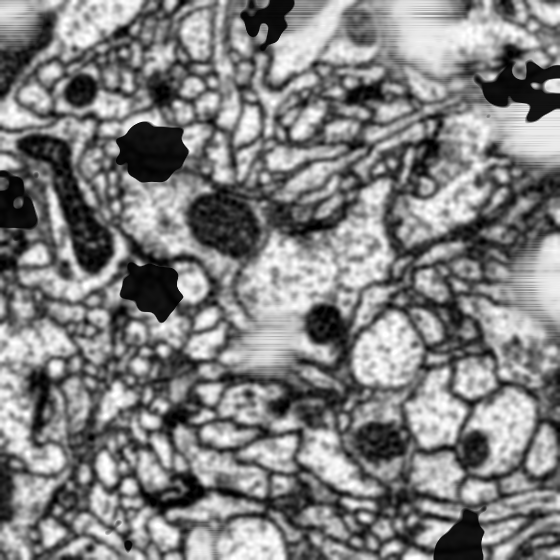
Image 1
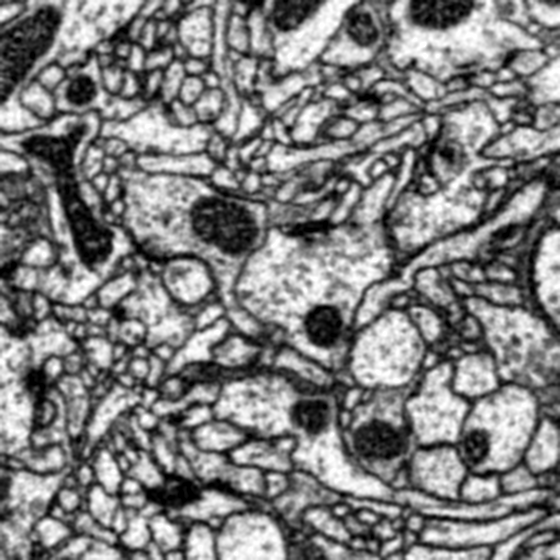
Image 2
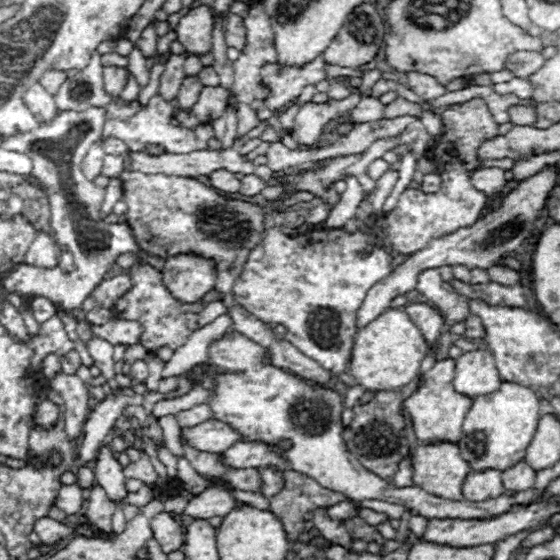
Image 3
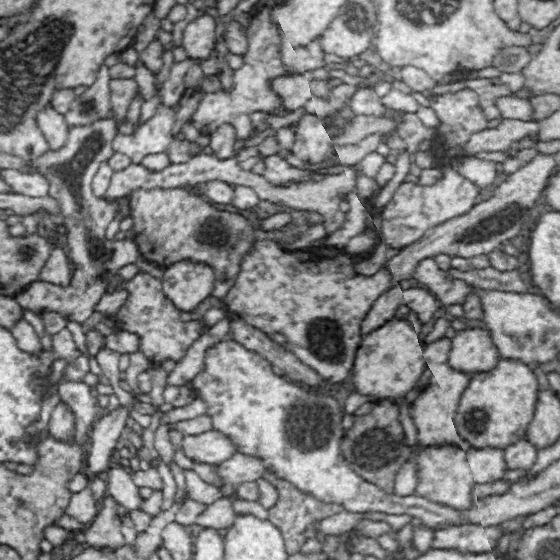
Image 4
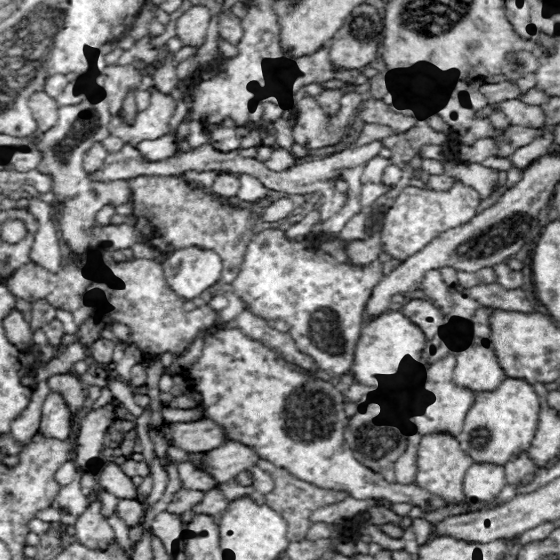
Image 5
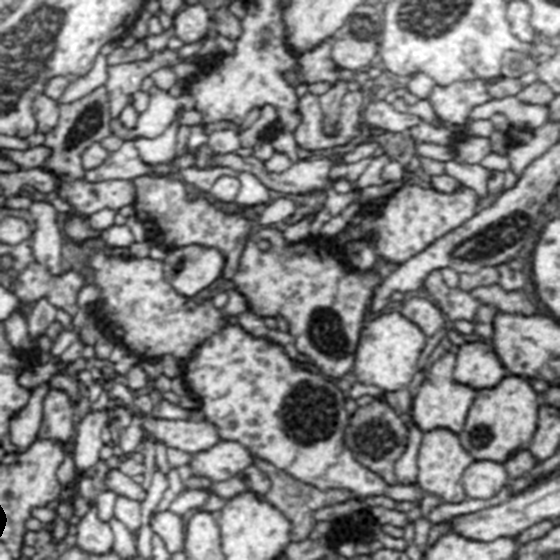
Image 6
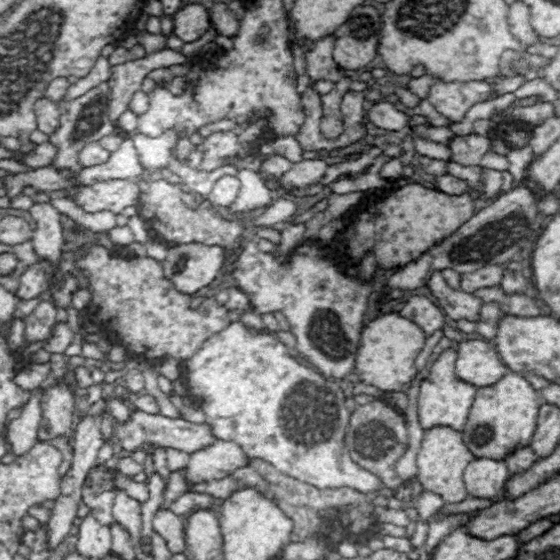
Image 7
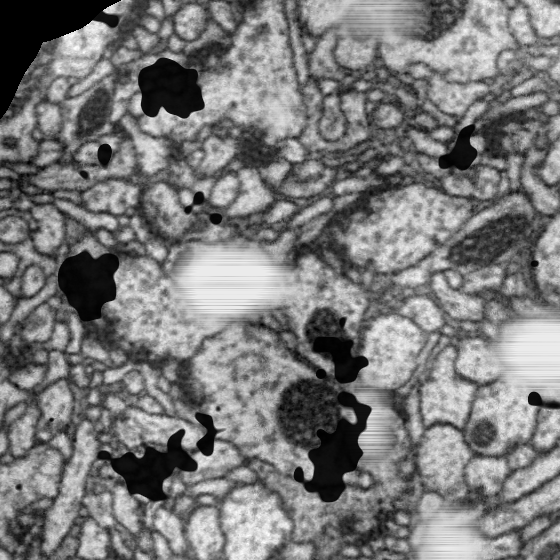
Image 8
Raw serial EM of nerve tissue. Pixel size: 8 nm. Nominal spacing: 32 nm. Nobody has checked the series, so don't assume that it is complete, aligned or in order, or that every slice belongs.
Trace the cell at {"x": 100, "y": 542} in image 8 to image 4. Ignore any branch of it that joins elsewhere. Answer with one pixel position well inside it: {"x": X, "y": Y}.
{"x": 105, "y": 533}

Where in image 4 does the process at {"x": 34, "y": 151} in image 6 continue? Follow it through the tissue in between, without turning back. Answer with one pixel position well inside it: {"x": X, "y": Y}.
{"x": 39, "y": 185}

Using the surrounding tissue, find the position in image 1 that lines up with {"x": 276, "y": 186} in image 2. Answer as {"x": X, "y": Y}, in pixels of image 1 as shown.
{"x": 276, "y": 186}

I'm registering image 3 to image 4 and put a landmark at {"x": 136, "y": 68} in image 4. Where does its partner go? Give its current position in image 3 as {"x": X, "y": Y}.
{"x": 130, "y": 57}

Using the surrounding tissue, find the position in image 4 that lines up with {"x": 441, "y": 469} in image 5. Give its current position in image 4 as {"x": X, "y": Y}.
{"x": 447, "y": 478}

